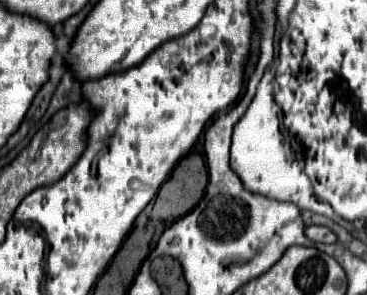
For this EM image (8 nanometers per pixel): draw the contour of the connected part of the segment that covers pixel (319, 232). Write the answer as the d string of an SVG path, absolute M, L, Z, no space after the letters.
M322 225L306 227L306 237L312 239L312 241L318 241L318 243L336 243L338 241L336 233L328 227L322 227Z

